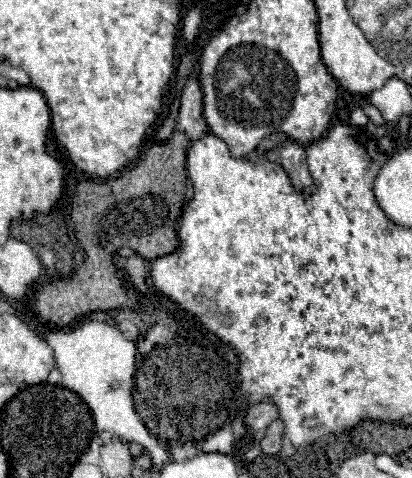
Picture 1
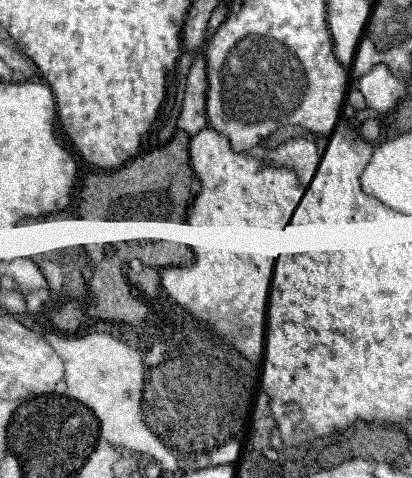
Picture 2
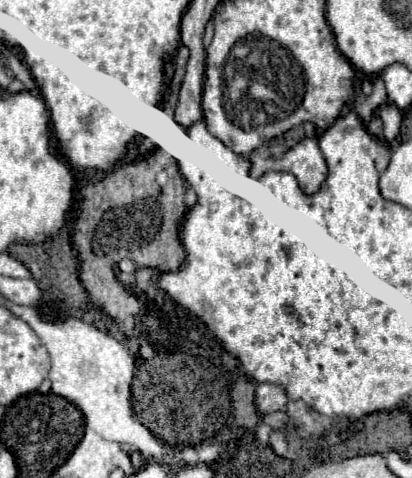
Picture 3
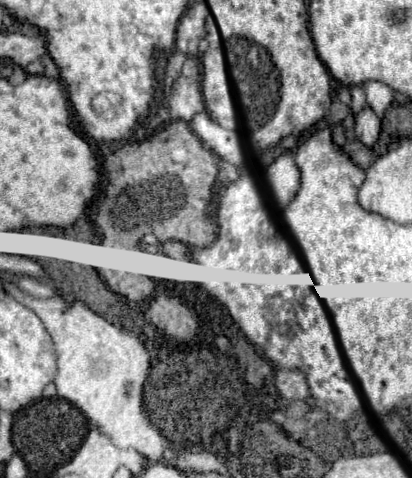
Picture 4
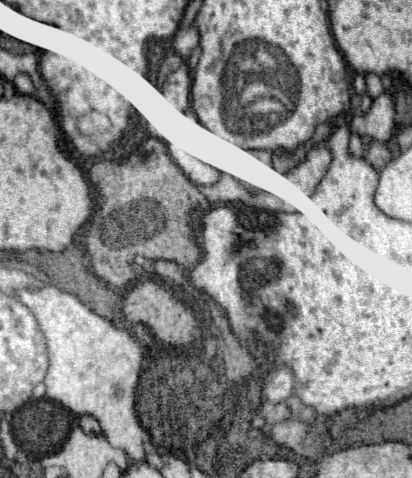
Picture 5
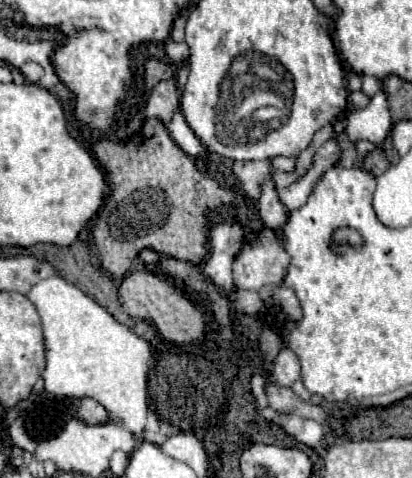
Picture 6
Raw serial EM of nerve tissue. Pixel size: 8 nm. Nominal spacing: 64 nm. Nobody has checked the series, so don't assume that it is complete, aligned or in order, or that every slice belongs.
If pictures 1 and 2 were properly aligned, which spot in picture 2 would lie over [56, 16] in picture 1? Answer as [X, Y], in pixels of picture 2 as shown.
[60, 11]

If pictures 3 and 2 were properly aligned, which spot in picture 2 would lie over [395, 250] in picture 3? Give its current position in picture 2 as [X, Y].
[382, 269]

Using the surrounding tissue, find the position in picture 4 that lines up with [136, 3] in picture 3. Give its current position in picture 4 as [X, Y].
[131, 10]

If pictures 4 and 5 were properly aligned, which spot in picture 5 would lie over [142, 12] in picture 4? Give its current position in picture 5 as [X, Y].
[143, 9]

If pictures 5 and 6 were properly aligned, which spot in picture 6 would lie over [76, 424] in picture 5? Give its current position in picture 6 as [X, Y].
[80, 417]

